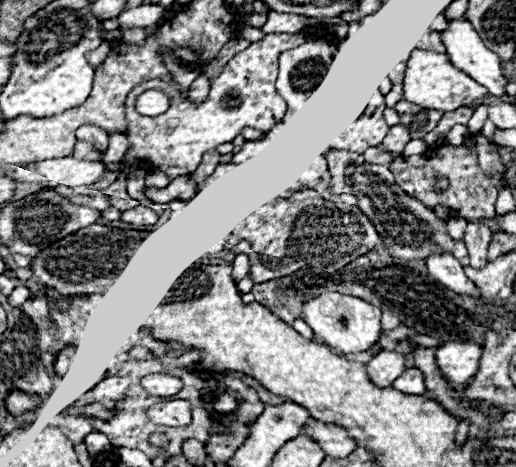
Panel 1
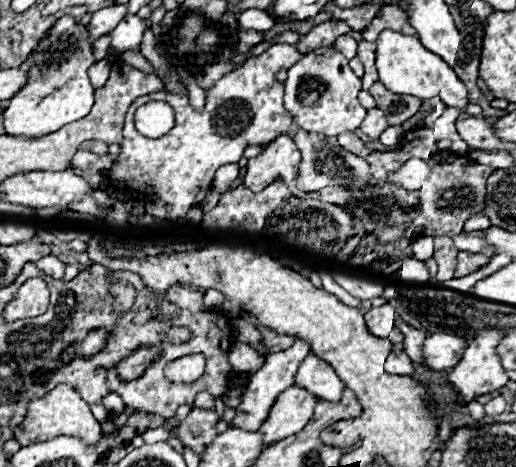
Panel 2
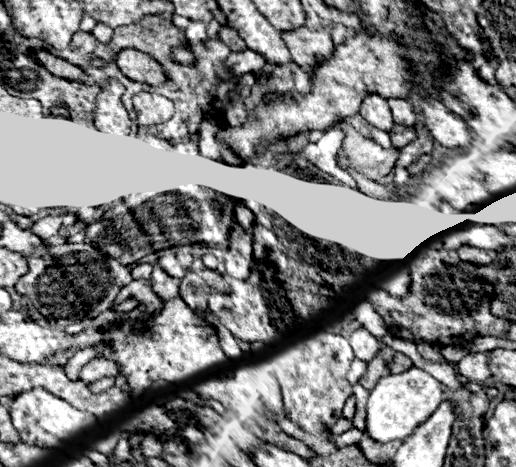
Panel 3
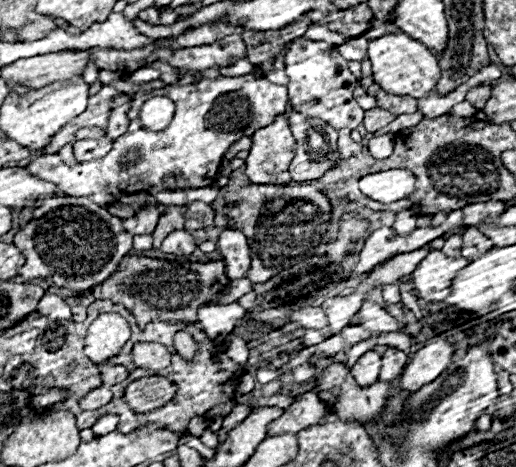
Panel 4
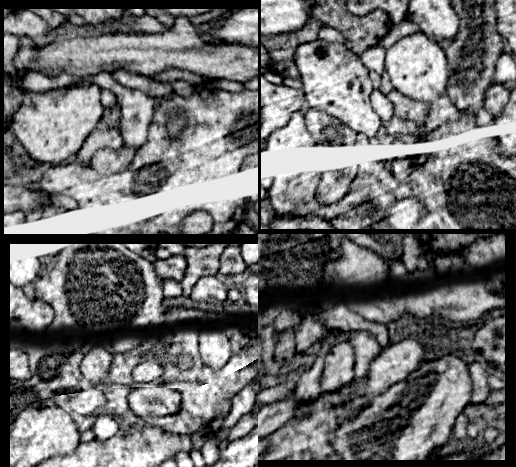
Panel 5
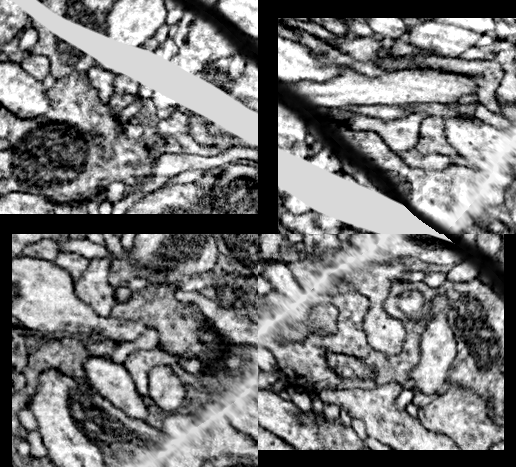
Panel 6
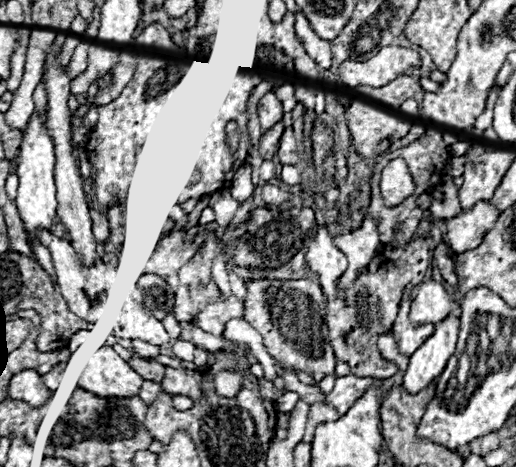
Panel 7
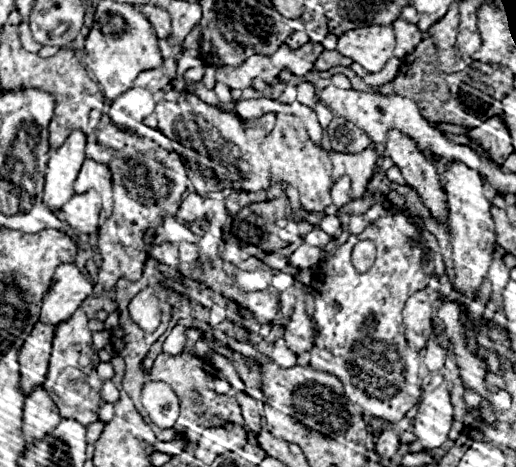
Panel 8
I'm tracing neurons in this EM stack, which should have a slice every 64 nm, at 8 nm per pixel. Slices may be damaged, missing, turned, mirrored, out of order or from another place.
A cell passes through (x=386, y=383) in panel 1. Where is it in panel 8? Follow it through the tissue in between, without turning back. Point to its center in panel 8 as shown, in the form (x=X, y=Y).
(x=81, y=213)

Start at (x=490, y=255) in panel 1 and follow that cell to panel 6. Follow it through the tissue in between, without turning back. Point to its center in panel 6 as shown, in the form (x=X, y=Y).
(x=48, y=250)

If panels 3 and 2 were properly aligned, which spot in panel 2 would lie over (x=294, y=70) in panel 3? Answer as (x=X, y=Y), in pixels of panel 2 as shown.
(x=299, y=349)

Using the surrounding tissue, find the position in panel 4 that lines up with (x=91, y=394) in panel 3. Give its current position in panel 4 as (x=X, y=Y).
(x=81, y=131)

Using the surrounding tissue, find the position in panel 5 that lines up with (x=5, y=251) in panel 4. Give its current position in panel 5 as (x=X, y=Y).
(x=36, y=305)

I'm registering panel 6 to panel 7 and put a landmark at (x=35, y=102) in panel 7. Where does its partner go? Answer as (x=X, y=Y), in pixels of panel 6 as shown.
(x=382, y=69)

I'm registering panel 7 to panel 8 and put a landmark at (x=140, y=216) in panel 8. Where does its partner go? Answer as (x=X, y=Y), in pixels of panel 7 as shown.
(x=380, y=273)

